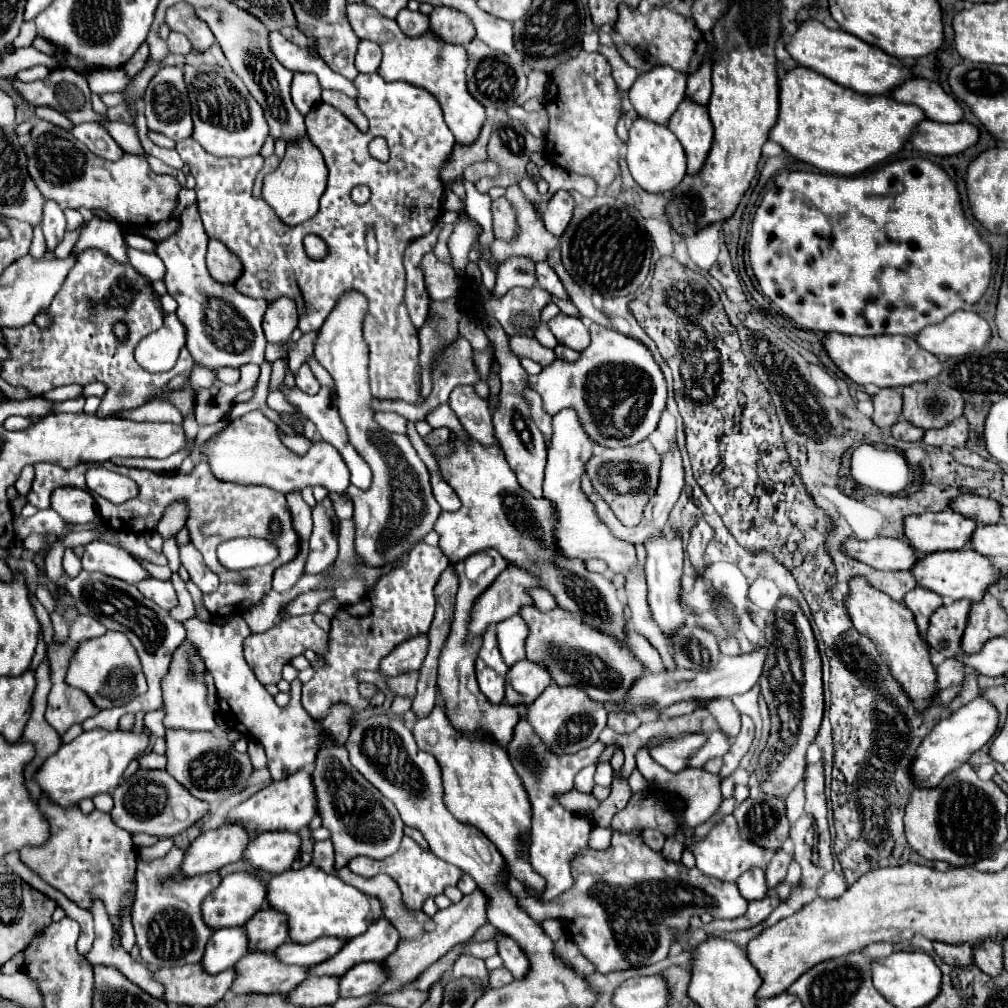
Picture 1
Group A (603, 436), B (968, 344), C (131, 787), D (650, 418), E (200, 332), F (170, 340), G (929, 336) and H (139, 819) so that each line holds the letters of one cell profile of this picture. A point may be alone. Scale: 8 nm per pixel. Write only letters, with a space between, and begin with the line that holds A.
A D
B G
C H
E
F

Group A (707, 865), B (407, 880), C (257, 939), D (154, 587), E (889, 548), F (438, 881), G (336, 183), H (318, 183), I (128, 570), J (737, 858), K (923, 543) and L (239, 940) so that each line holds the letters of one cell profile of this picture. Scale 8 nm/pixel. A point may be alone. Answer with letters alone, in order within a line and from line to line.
A J
B F
C
D
E
G
H
I
K
L

